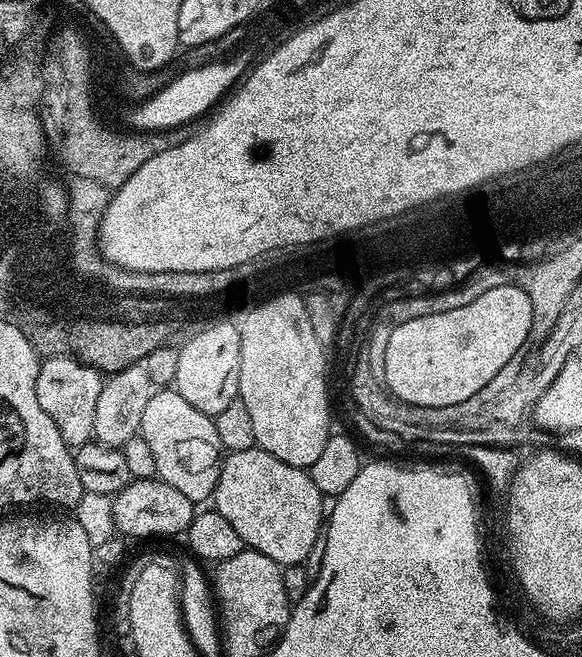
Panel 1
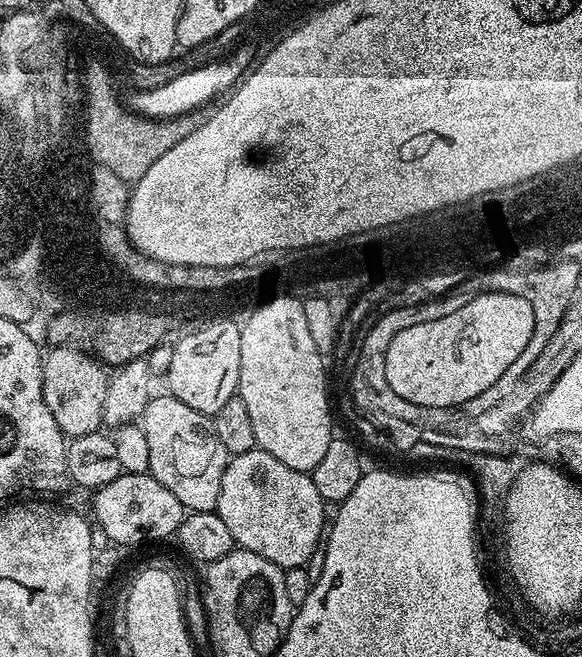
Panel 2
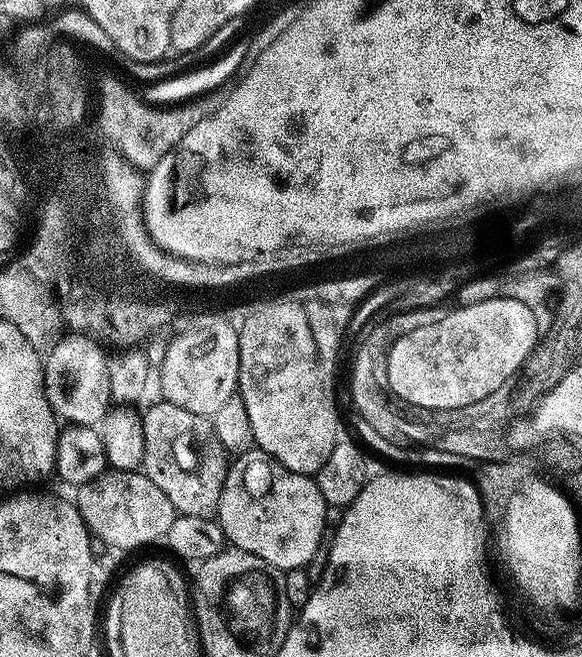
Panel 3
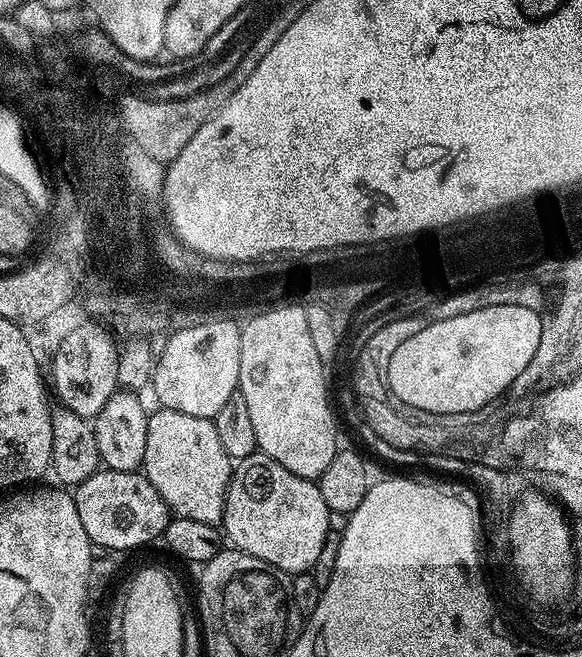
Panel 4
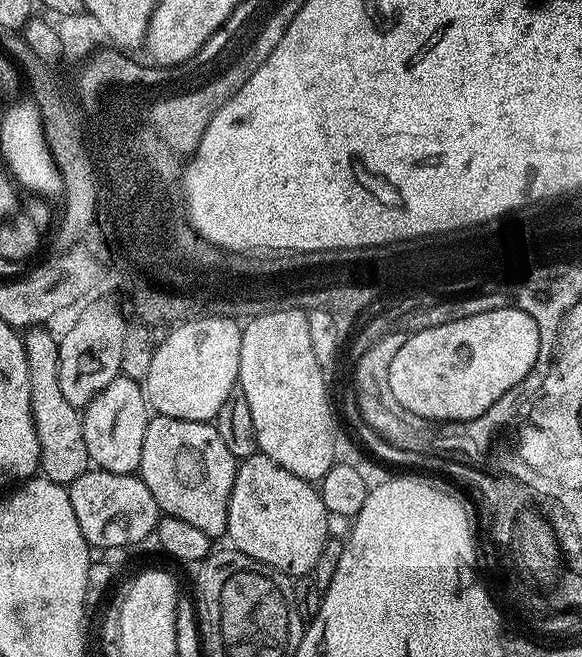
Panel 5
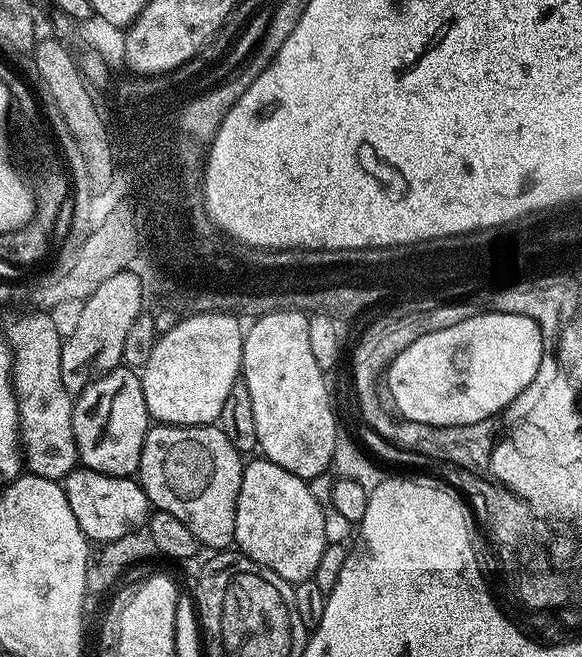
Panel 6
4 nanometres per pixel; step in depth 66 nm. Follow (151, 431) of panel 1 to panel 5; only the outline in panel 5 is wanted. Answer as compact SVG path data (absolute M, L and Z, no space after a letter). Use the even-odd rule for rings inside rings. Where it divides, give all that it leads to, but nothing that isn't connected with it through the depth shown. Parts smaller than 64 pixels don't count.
M159 414L153 415L146 426L146 438L142 438L142 458L138 475L146 482L150 494L154 494L157 509L165 516L182 518L190 522L202 534L210 538L223 537L228 531L228 503L236 481L238 461L226 450L222 434L218 434L215 423L203 420L179 420Z

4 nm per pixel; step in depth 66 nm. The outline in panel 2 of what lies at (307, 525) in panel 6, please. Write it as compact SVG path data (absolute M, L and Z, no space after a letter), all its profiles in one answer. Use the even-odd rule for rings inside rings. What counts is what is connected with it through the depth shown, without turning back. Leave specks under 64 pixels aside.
M251 448L246 454L238 454L229 459L226 474L222 474L222 490L218 494L215 512L226 522L236 548L245 548L254 554L262 554L280 568L298 568L304 566L314 553L319 532L325 520L323 518L324 499L318 494L311 475L299 472L274 458L274 454L263 452L261 448Z

